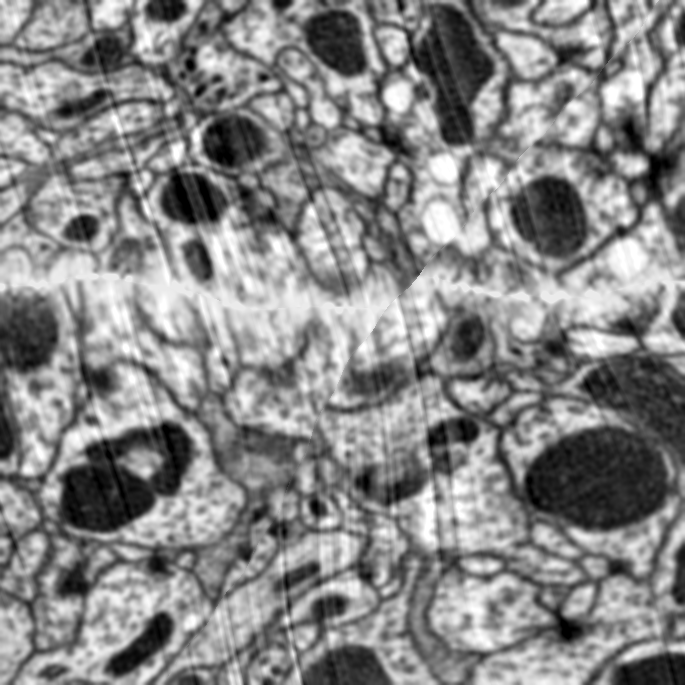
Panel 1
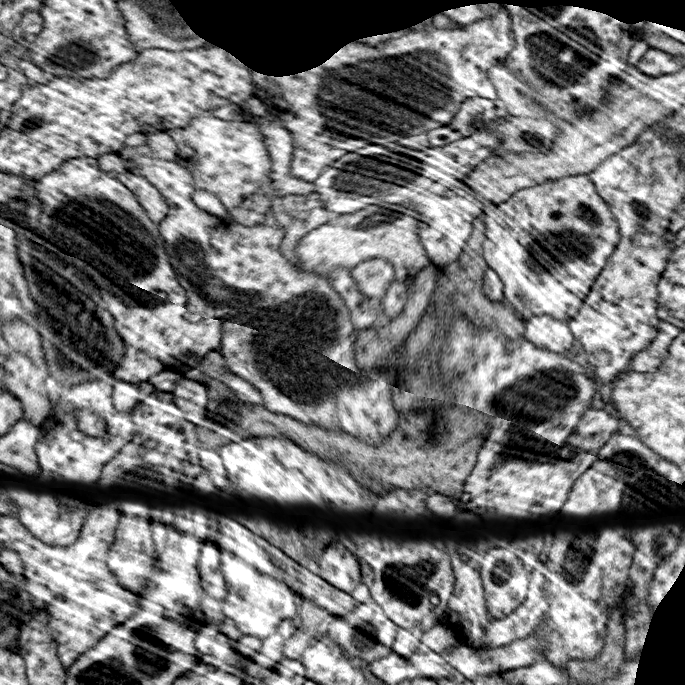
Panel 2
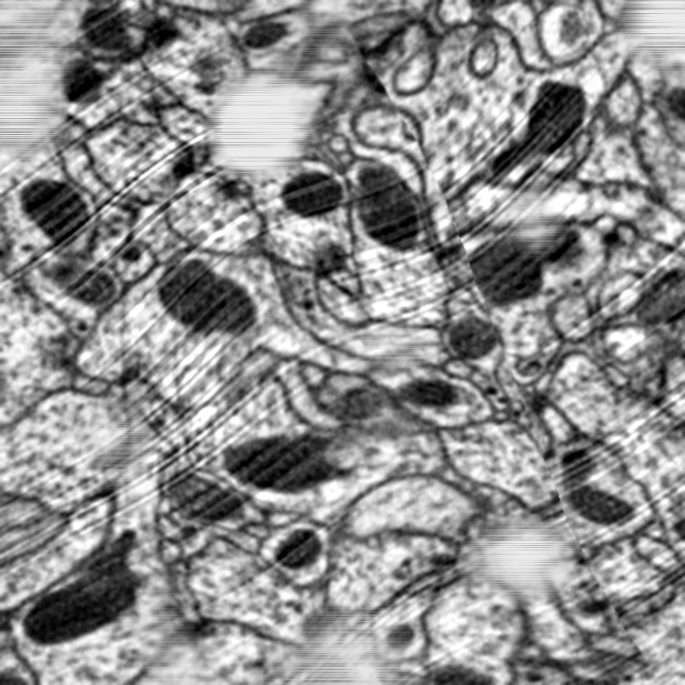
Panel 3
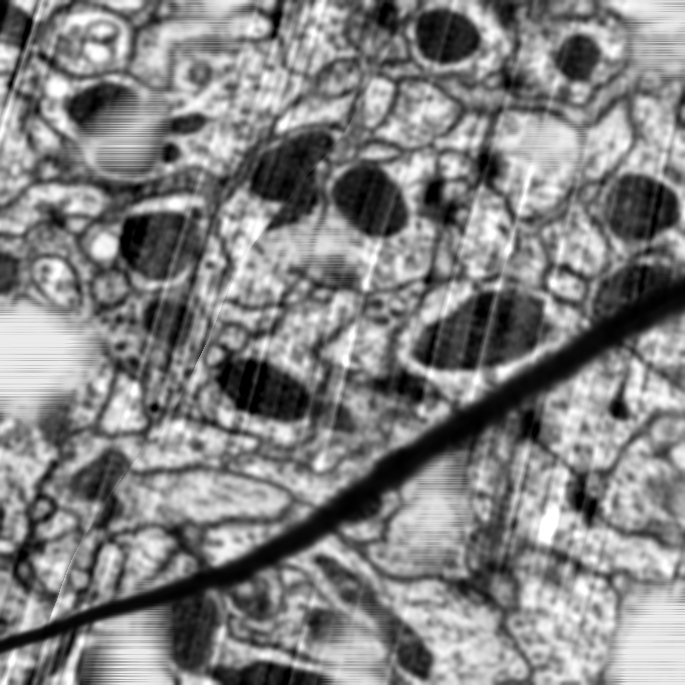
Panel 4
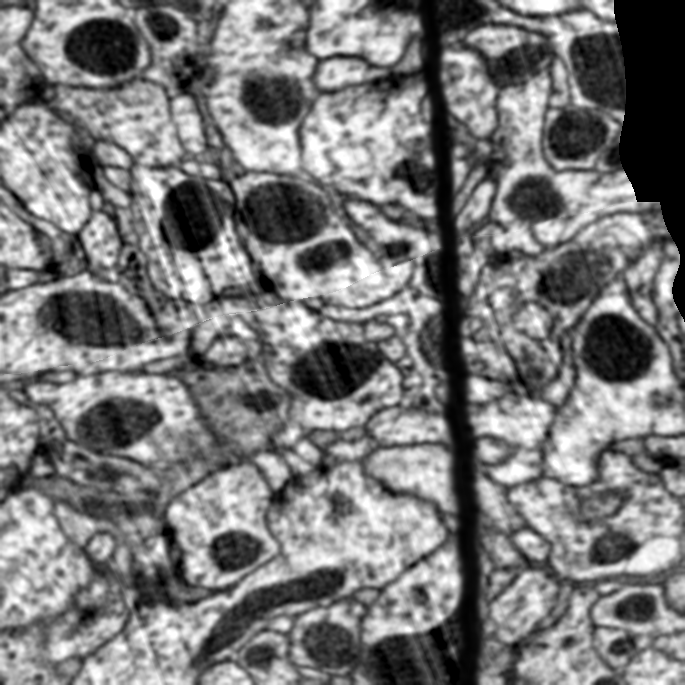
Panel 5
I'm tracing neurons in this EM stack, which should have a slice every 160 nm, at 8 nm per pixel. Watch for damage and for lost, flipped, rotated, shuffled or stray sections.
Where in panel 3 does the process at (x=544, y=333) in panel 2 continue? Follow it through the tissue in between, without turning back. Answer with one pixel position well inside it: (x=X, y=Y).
(x=5, y=588)

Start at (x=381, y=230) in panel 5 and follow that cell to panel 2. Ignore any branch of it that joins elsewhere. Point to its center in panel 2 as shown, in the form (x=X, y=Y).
(x=70, y=461)

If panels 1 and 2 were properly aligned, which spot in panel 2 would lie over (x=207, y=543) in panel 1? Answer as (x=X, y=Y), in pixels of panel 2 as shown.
(x=462, y=296)

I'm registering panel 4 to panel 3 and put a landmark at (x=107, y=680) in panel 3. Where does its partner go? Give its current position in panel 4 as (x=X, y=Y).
(x=529, y=654)

